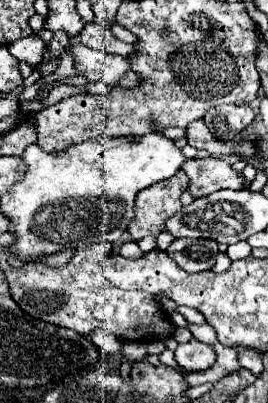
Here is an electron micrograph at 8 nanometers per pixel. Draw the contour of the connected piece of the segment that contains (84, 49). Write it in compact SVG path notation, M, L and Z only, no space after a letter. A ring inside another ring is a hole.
M80 42L72 44L72 54L76 62L76 70L88 82L104 82L108 86L116 86L126 72L132 70L128 56L116 56L102 50L92 50Z

